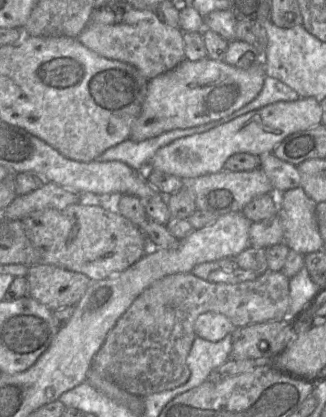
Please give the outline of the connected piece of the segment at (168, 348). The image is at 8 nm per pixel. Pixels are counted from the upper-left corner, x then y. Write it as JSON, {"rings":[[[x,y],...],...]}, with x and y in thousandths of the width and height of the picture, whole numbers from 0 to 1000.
{"rings":[[[831,647],[794,657],[779,671],[721,681],[650,679],[586,652],[506,662],[448,691],[362,765],[285,856],[279,885],[426,952],[549,928],[583,904],[571,859],[601,811],[595,775],[610,755],[644,746],[684,753],[724,787],[871,767],[887,755],[887,681],[890,669],[862,650]]]}

